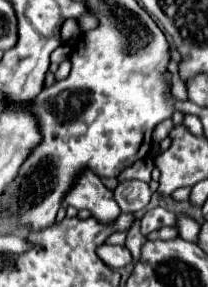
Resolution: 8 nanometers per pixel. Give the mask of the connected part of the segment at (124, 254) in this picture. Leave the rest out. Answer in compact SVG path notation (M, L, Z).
M101 244L97 248L97 256L113 270L123 268L131 262L131 252L125 246L109 246L109 244Z

